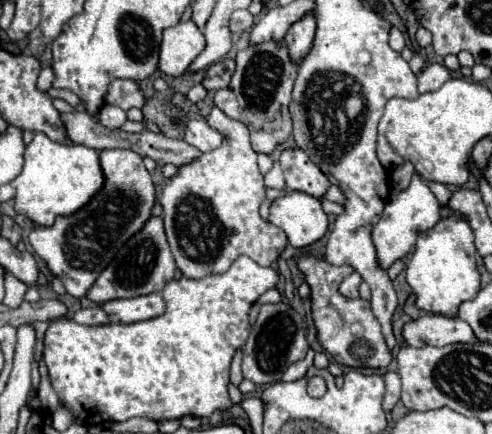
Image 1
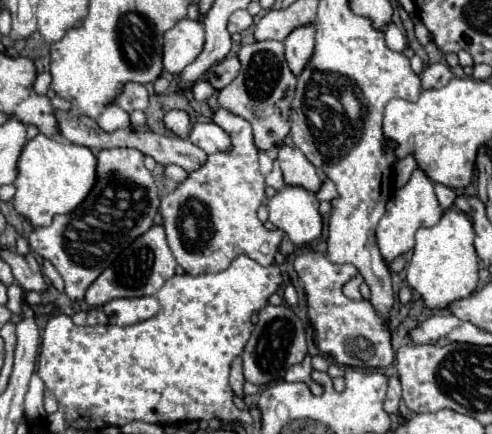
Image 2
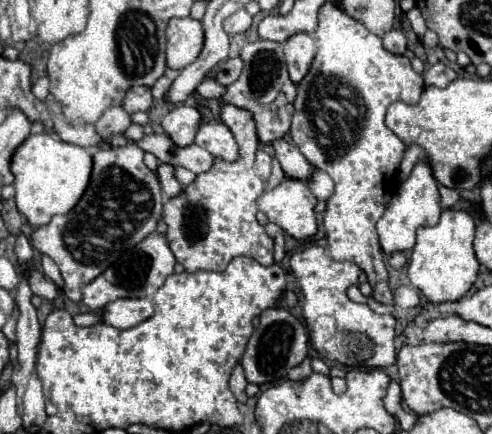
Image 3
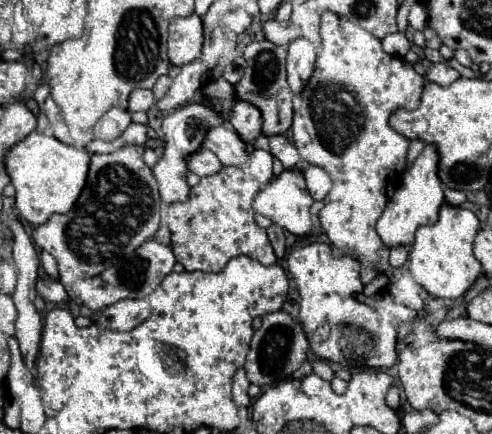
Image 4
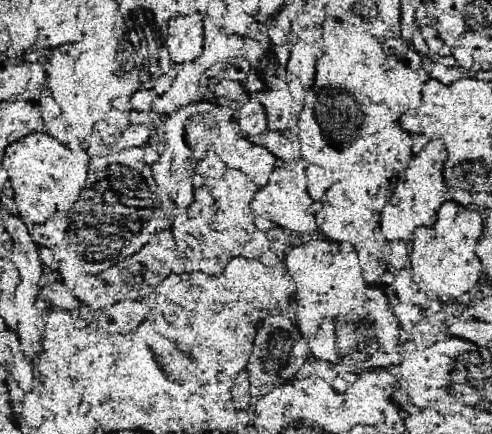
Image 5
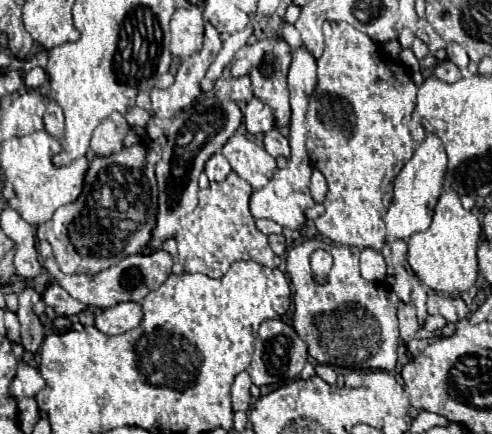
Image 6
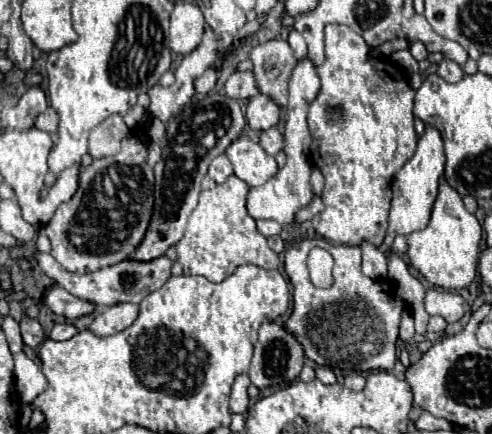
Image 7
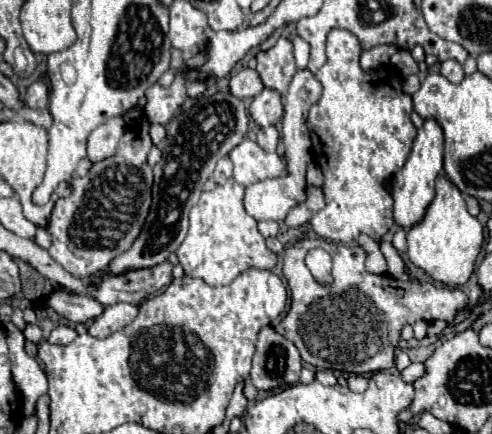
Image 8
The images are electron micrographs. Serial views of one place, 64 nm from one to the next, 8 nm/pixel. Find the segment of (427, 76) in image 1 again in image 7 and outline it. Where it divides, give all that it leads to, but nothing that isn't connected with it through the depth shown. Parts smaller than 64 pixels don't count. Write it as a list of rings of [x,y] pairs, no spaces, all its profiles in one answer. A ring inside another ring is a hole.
[[[442,60],[442,62],[438,64],[436,74],[438,74],[440,78],[444,78],[446,82],[458,82],[458,80],[464,76],[462,68],[460,68],[456,62],[452,62],[452,60]]]

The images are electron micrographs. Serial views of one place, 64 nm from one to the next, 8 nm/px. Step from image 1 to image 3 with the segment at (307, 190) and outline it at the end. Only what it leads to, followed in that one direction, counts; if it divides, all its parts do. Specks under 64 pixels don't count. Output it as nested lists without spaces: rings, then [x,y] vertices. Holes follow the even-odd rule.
[[[276,140],[274,150],[276,150],[276,158],[286,176],[292,176],[294,180],[304,180],[304,182],[312,178],[314,166],[308,164],[308,160],[304,160],[302,152],[296,146],[288,144],[286,140]]]

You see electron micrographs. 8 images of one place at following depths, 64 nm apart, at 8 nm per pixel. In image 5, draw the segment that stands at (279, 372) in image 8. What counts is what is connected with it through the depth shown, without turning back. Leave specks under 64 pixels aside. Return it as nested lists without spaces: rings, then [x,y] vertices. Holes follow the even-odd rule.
[[[282,314],[266,316],[262,320],[260,328],[256,330],[252,344],[254,344],[254,350],[248,358],[246,372],[248,372],[250,384],[254,384],[254,386],[282,384],[282,382],[292,380],[290,376],[300,372],[300,368],[302,368],[302,364],[306,362],[306,356],[308,356],[308,342],[302,338],[298,326]]]

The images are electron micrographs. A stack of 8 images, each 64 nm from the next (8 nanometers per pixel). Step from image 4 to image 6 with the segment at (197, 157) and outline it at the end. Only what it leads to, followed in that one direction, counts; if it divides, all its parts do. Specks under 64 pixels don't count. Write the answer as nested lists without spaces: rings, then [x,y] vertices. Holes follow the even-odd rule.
[[[216,152],[208,162],[206,162],[206,166],[204,166],[204,172],[206,172],[206,176],[208,176],[208,180],[214,180],[214,182],[222,182],[230,172],[232,172],[232,168],[230,168],[230,164],[228,164],[228,160],[220,154],[220,152]]]

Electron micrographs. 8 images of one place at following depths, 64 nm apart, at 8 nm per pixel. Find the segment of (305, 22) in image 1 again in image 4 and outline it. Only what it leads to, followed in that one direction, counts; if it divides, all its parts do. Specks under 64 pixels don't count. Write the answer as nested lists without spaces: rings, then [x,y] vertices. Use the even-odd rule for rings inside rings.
[[[296,38],[286,46],[286,74],[288,84],[294,92],[298,92],[308,76],[312,74],[314,60],[316,60],[316,46],[310,40]]]

